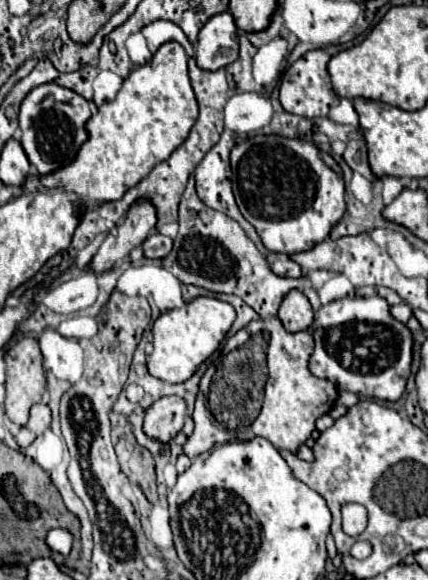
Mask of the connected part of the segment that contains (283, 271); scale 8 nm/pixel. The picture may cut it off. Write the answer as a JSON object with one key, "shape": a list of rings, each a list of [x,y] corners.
{"shape":[[[275,257],[269,267],[279,277],[301,277],[303,275],[301,267],[297,267],[297,263],[289,257]]]}

